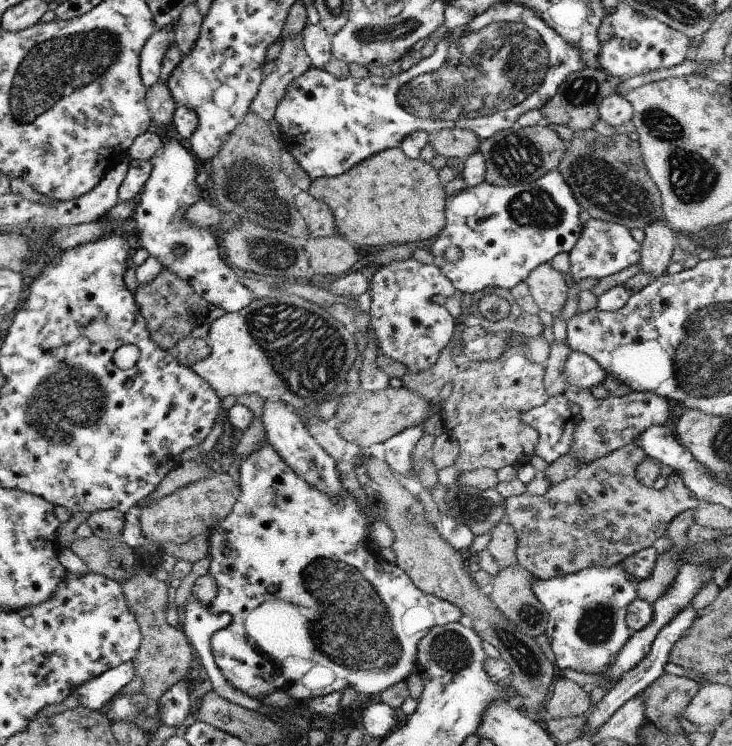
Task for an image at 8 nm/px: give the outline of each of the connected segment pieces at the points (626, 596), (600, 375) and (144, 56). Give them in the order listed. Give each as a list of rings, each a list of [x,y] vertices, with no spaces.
[[[621,564],[601,568],[592,566],[549,580],[531,580],[531,592],[547,615],[545,636],[560,670],[570,669],[587,674],[600,674],[615,662],[617,653],[631,636],[624,624],[625,608],[637,599],[637,586]]]
[[[570,351],[565,366],[561,371],[567,376],[568,386],[580,389],[590,389],[599,386],[605,380],[606,374],[602,368],[586,354]]]
[[[153,25],[153,32],[143,44],[139,55],[138,70],[141,84],[149,88],[151,84],[159,80],[160,68],[167,48],[174,42],[171,31],[168,28],[158,28]]]

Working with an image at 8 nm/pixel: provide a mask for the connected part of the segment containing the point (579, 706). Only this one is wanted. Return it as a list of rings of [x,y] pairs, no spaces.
[[[560,678],[553,684],[549,700],[544,702],[543,715],[550,718],[578,717],[591,705],[588,692],[567,678]]]

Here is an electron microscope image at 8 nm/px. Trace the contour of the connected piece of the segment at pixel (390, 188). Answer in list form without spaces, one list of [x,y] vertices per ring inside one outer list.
[[[397,146],[386,148],[367,157],[339,176],[313,179],[310,181],[307,191],[309,196],[315,200],[321,200],[325,206],[329,206],[331,216],[335,220],[336,234],[353,242],[359,251],[385,248],[388,244],[411,245],[419,240],[429,240],[433,236],[437,236],[444,227],[444,200],[446,196],[437,172],[438,170],[433,169],[428,161],[409,160]]]

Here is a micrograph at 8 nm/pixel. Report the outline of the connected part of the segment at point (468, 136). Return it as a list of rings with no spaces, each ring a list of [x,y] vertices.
[[[451,127],[436,132],[428,143],[436,154],[440,154],[446,159],[455,158],[464,161],[469,154],[477,152],[480,138],[477,138],[470,130]]]

